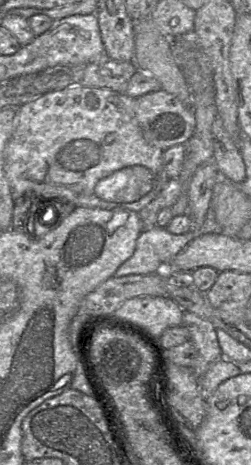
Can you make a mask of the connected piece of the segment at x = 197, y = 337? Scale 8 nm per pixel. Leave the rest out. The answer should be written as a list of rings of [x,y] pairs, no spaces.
[[[189,311],[183,312],[182,325],[189,330],[190,341],[193,342],[198,350],[197,364],[190,369],[193,370],[199,384],[199,378],[201,378],[216,362],[218,362],[223,355],[218,342],[216,328],[209,320],[199,317]]]

